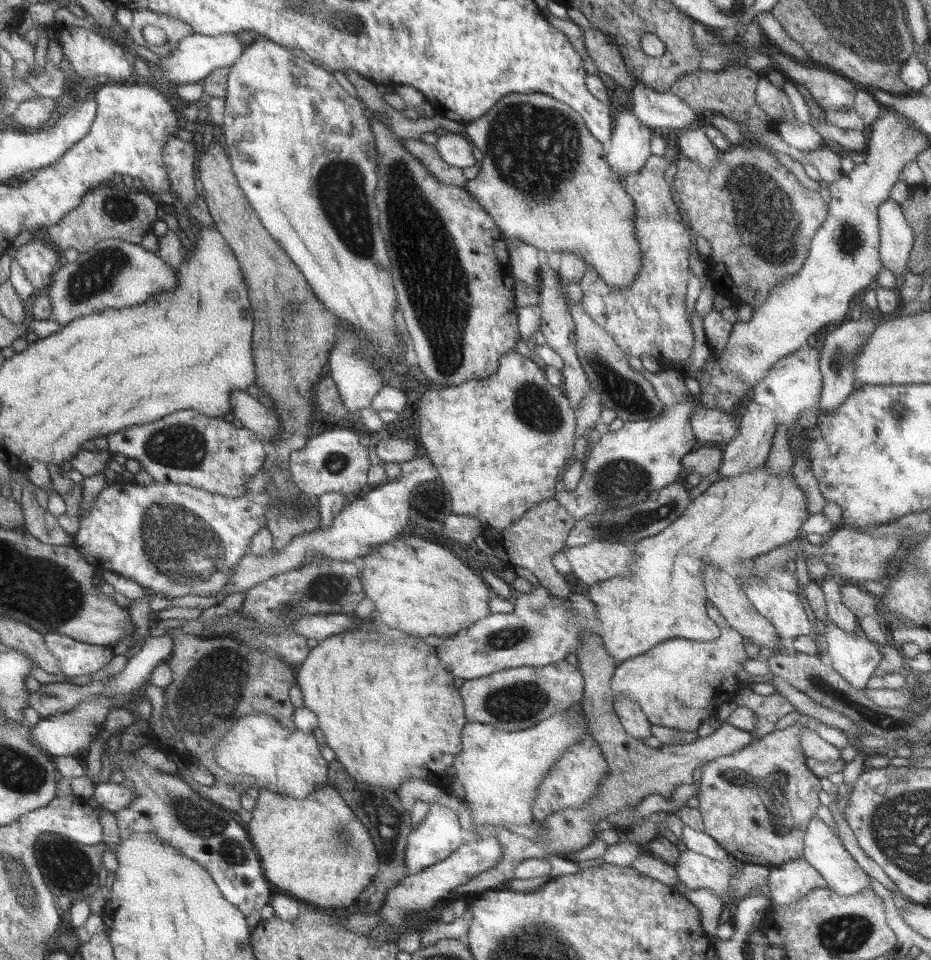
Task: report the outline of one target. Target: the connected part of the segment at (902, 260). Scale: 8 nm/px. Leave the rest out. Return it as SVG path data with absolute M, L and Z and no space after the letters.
M893 199L883 202L877 213L882 266L900 279L908 272L906 264L914 245L914 229L906 221L901 205Z

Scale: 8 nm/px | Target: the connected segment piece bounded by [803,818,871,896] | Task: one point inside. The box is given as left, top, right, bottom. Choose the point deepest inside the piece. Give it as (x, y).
(824, 851)

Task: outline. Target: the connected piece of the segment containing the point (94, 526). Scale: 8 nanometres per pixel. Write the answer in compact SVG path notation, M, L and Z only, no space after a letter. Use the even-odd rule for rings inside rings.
M124 476L121 479L115 480L114 483L108 483L92 501L92 507L86 509L84 513L76 512L78 516L78 524L80 524L78 532L73 534L73 546L79 549L82 556L85 557L96 570L116 572L130 580L138 582L144 588L150 588L154 592L162 592L161 596L166 598L175 598L181 596L216 596L222 591L222 587L226 586L226 579L230 575L230 570L240 563L244 555L249 552L249 547L252 546L253 536L262 530L268 522L266 520L266 505L258 504L252 498L242 497L227 497L220 493L206 492L206 489L194 488L187 484L161 483L153 481L147 486L141 485L133 481L132 478Z

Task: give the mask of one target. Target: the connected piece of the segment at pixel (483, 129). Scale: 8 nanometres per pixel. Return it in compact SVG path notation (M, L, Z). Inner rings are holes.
M543 92L529 93L513 93L504 96L498 100L498 103L482 115L482 118L465 123L466 134L470 141L483 152L482 164L479 165L480 173L475 178L467 179L464 188L476 197L478 203L482 204L482 208L489 212L498 227L501 228L502 236L518 237L522 242L537 248L543 255L549 252L566 252L580 255L588 266L594 267L594 271L598 271L606 285L611 288L620 289L636 279L638 271L642 269L641 245L638 244L638 238L634 236L634 217L636 217L636 206L634 200L629 195L628 190L622 188L622 182L618 180L618 176L612 172L609 162L604 160L604 146L602 142L598 142L597 137L590 132L589 127L584 123L581 113L576 112L570 105L564 104L562 101L556 100L553 96Z

